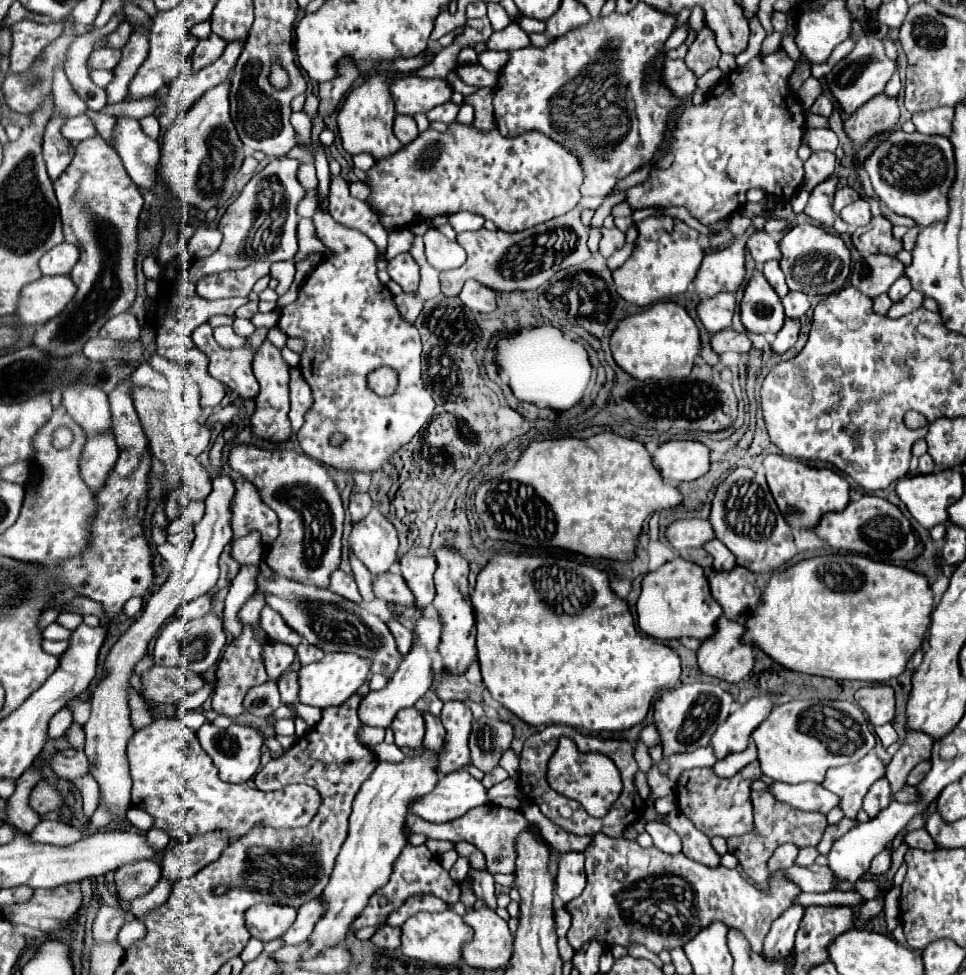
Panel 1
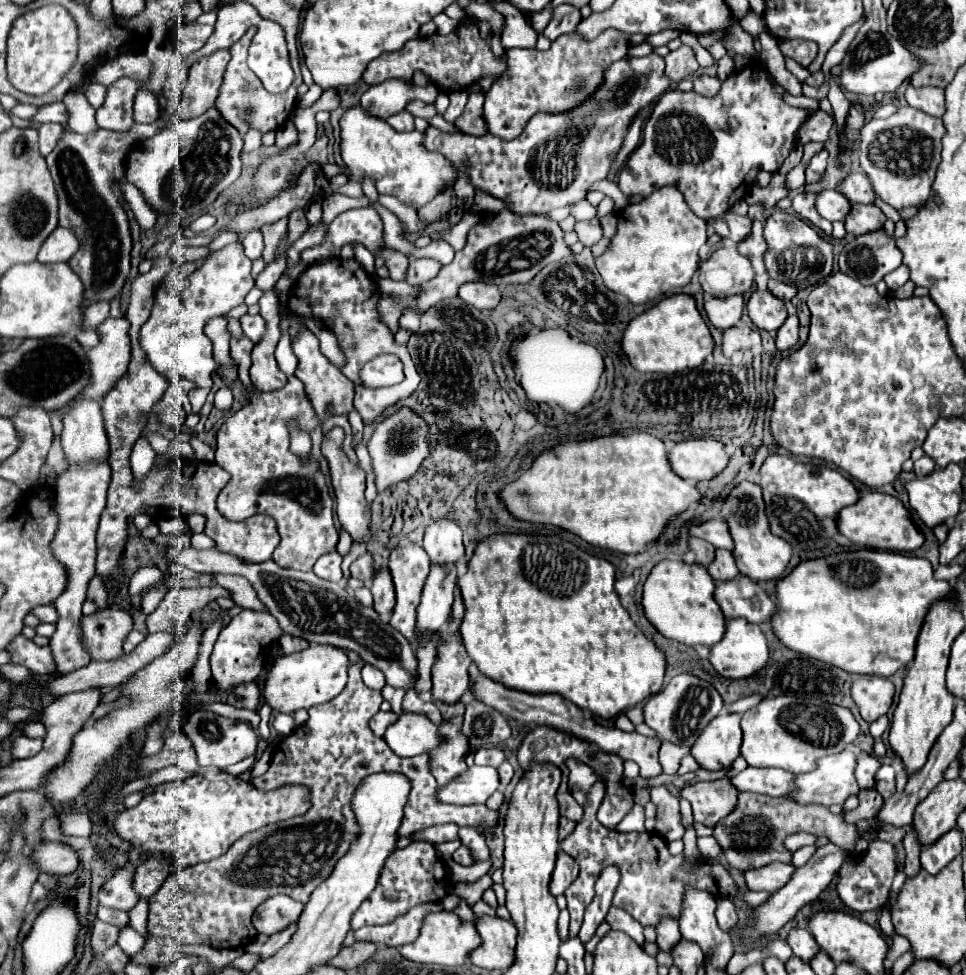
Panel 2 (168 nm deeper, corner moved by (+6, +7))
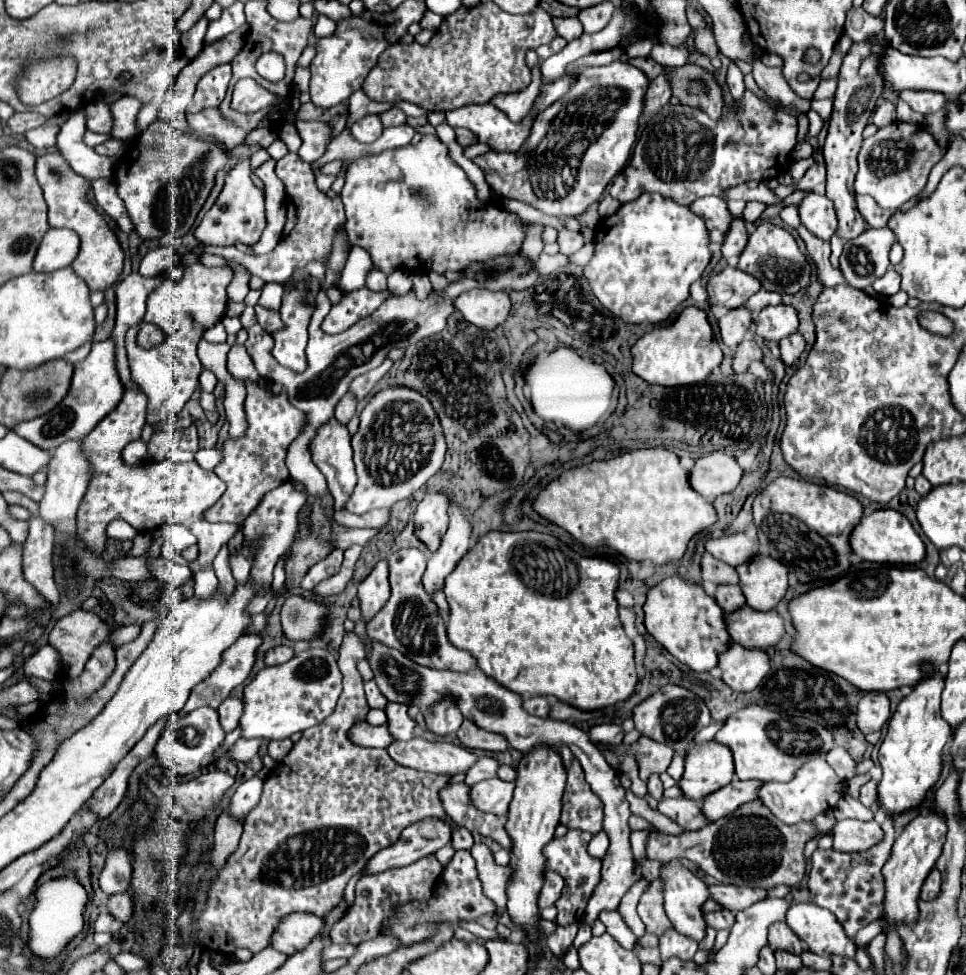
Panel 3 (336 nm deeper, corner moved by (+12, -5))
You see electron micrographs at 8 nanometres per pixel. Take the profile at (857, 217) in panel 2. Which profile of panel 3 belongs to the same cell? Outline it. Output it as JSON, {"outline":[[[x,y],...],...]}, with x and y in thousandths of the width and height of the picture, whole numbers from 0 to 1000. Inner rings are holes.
{"outline":[[[896,41],[890,45],[882,45],[878,55],[874,57],[870,76],[867,76],[867,92],[863,101],[863,113],[859,119],[857,139],[851,152],[851,158],[855,162],[857,172],[857,187],[855,187],[855,201],[863,207],[865,219],[867,219],[867,236],[865,240],[874,246],[880,246],[884,242],[890,242],[896,236],[896,228],[892,226],[886,205],[884,205],[884,181],[888,174],[886,160],[888,152],[892,148],[892,133],[899,127],[899,121],[905,117],[905,111],[909,103],[913,101],[913,94],[917,92],[915,78],[911,74],[909,62],[913,62],[915,47],[907,45],[905,41]]]}

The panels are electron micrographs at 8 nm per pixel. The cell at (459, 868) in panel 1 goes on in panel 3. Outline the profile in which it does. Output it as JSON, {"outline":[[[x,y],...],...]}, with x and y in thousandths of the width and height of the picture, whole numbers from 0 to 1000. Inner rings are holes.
{"outline":[[[472,872],[472,876],[468,878],[468,882],[462,886],[462,890],[458,892],[455,905],[451,909],[451,915],[455,921],[447,921],[443,925],[422,925],[416,927],[412,931],[408,931],[408,939],[400,942],[395,948],[395,958],[398,960],[410,960],[414,970],[412,972],[424,972],[427,968],[433,966],[443,966],[449,962],[449,958],[453,956],[447,950],[453,948],[466,948],[468,952],[474,952],[478,944],[493,944],[499,937],[513,937],[511,927],[499,919],[499,911],[495,907],[495,896],[491,890],[491,880],[487,878],[487,872]]]}

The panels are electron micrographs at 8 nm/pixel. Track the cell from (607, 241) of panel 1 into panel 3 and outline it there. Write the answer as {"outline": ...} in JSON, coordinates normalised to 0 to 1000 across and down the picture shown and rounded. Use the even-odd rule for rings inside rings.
{"outline":[[[578,236],[578,252],[582,261],[594,261],[605,252],[605,244],[600,238],[590,238],[590,236]]]}

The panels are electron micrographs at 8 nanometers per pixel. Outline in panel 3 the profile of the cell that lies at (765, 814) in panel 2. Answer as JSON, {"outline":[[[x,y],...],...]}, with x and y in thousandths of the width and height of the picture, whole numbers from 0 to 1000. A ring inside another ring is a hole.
{"outline":[[[778,821],[768,825],[758,835],[745,839],[743,843],[735,843],[729,849],[714,853],[714,857],[712,853],[694,857],[675,851],[669,864],[669,878],[671,882],[681,884],[710,880],[747,907],[795,913],[805,907],[824,909],[830,905],[834,896],[834,882],[830,872],[843,855],[845,851],[841,843],[814,847],[789,825],[789,821]]]}

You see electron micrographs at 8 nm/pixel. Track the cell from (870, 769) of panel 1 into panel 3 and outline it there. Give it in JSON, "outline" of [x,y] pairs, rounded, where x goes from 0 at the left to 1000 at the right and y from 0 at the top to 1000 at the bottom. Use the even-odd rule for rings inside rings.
{"outline":[[[843,777],[834,782],[814,804],[791,802],[789,808],[785,810],[785,818],[791,823],[791,827],[797,829],[797,833],[803,839],[807,839],[812,845],[843,841],[845,835],[861,831],[872,814],[874,814],[874,802],[865,796],[865,792],[859,788],[859,784],[853,777]]]}

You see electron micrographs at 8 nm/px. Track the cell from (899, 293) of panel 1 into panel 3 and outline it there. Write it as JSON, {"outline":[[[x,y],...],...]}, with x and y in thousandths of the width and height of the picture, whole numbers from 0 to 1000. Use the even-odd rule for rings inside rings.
{"outline":[[[921,273],[919,279],[917,279],[913,285],[909,285],[903,293],[905,293],[907,302],[911,302],[911,304],[923,304],[923,302],[928,302],[928,299],[932,297],[932,283],[930,283],[930,279]]]}

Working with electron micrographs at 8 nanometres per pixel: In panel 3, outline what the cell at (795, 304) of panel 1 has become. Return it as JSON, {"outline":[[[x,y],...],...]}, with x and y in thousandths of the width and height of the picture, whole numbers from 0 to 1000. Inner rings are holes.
{"outline":[[[787,297],[783,299],[774,310],[772,310],[772,316],[776,316],[781,322],[785,322],[789,316],[793,314],[805,314],[810,312],[810,304],[805,299],[795,299],[795,297]]]}

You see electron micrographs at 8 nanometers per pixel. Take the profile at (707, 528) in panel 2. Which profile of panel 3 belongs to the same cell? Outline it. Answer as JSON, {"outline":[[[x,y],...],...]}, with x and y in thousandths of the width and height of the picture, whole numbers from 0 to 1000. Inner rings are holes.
{"outline":[[[756,548],[747,552],[737,552],[731,556],[731,566],[743,574],[752,574],[756,581],[766,581],[785,570],[785,554],[772,548]]]}

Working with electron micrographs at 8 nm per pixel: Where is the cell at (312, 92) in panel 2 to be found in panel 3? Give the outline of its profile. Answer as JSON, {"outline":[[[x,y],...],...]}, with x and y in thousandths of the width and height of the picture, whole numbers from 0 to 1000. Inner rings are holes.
{"outline":[[[306,66],[306,78],[304,78],[304,86],[311,94],[319,94],[319,82],[321,82],[321,72],[315,68]]]}

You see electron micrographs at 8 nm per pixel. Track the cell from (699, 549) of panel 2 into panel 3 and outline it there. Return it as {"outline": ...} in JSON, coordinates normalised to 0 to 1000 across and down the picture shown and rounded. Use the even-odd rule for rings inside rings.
{"outline":[[[737,568],[727,570],[727,601],[730,607],[739,612],[742,600],[764,599],[764,587],[760,581],[739,572]]]}

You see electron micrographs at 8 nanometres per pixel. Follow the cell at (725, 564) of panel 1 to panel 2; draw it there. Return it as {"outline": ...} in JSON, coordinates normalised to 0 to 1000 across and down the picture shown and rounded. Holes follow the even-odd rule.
{"outline":[[[743,562],[741,564],[741,572],[731,581],[735,591],[739,595],[756,595],[764,589],[764,583],[760,578],[760,572],[758,572],[758,566],[756,564],[747,564]]]}

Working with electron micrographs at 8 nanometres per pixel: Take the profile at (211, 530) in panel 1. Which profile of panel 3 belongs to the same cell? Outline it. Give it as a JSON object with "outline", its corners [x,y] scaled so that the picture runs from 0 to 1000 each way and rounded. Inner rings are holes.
{"outline":[[[143,640],[128,642],[128,644],[120,644],[120,648],[118,648],[118,658],[120,658],[122,663],[126,663],[126,661],[130,661],[130,658],[137,658],[143,650],[145,650],[145,642],[143,642]]]}

